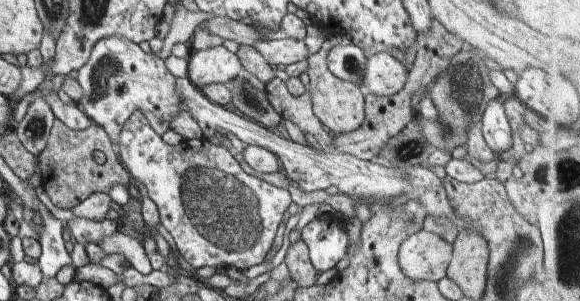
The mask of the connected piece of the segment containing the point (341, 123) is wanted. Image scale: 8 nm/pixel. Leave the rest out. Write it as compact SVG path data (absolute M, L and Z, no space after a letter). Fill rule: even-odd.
M325 39L320 50L315 54L309 55L307 74L310 78L310 84L306 90L309 90L309 94L311 94L313 111L317 119L331 134L339 135L358 130L363 125L366 118L364 110L366 94L355 84L337 78L329 70L327 54L329 54L332 45L332 39Z

